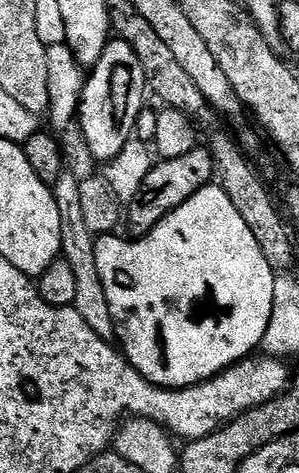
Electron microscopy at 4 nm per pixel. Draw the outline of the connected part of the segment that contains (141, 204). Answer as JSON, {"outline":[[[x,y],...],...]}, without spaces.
{"outline":[[[196,146],[194,150],[178,158],[162,159],[152,165],[149,174],[141,184],[137,197],[127,206],[127,220],[136,235],[147,235],[177,206],[181,206],[200,189],[208,187],[216,177],[215,160],[209,148]]]}

